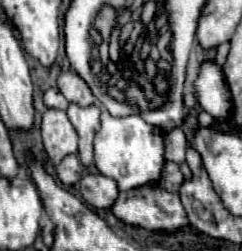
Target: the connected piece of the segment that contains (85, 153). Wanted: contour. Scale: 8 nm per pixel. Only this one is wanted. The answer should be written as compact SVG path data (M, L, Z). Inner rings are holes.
M69 104L67 116L79 134L79 158L87 166L93 162L93 138L99 130L99 106L79 108L79 104Z

